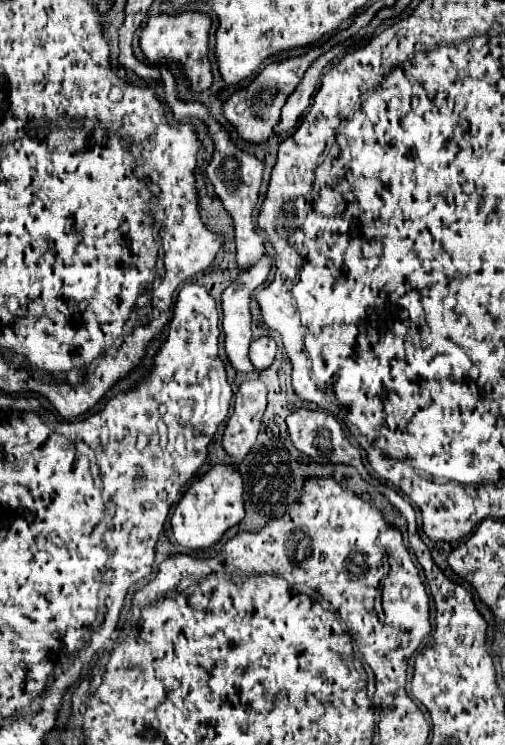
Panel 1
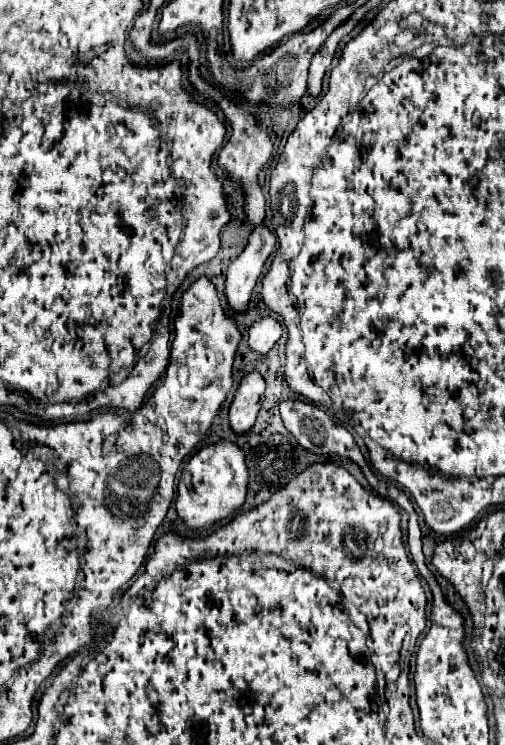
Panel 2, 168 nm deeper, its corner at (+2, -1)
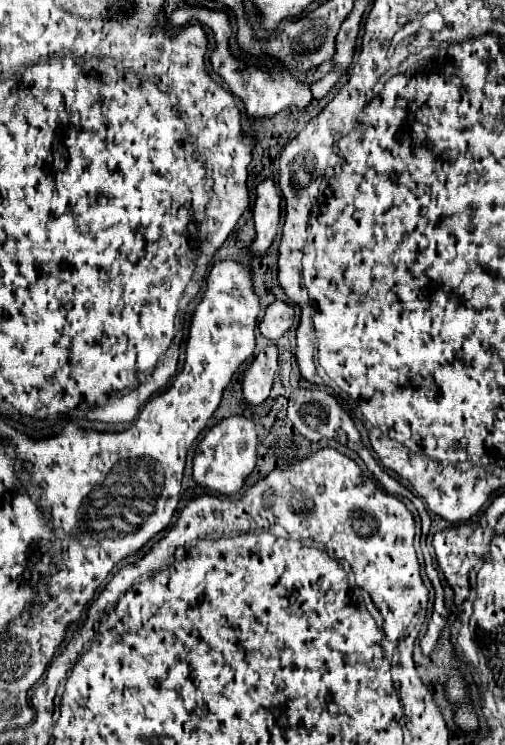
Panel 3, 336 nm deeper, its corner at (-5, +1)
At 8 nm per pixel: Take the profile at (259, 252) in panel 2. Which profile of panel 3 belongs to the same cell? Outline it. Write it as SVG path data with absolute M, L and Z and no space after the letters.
M273 177L261 181L257 185L257 199L253 205L253 219L257 229L257 239L251 245L253 255L265 255L269 245L273 243L281 217L281 197L277 193Z

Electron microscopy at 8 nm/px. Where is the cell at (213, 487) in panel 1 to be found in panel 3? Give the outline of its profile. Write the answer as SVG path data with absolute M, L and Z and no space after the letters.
M231 415L219 421L215 427L207 431L207 435L197 445L197 453L193 459L193 479L211 491L219 491L225 495L237 493L247 475L255 467L257 457L257 431L255 423L243 415Z

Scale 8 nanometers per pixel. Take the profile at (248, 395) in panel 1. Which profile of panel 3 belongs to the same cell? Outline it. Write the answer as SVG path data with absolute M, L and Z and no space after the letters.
M267 345L255 355L253 363L243 375L243 395L247 403L259 405L269 397L273 377L277 371L277 361L279 361L277 357L279 353L275 345Z

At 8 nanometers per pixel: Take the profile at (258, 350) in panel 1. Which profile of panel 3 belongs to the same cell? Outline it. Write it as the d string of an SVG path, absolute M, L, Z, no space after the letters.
M273 301L267 307L267 311L265 311L265 315L263 315L261 323L259 323L259 329L261 329L263 337L277 339L293 325L293 321L295 321L293 307L289 303L285 303L285 301Z

